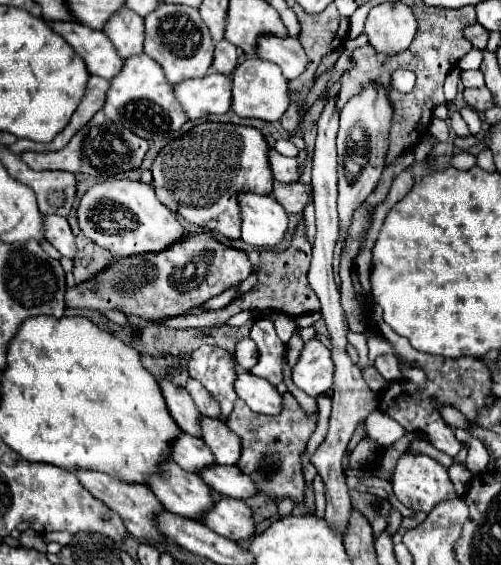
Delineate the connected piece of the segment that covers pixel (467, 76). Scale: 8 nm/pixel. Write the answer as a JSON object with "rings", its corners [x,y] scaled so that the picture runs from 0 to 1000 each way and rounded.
{"rings":[[[952,122],[952,126],[924,126],[920,129],[920,143],[928,154],[964,154],[968,143],[964,143],[964,129]]]}

